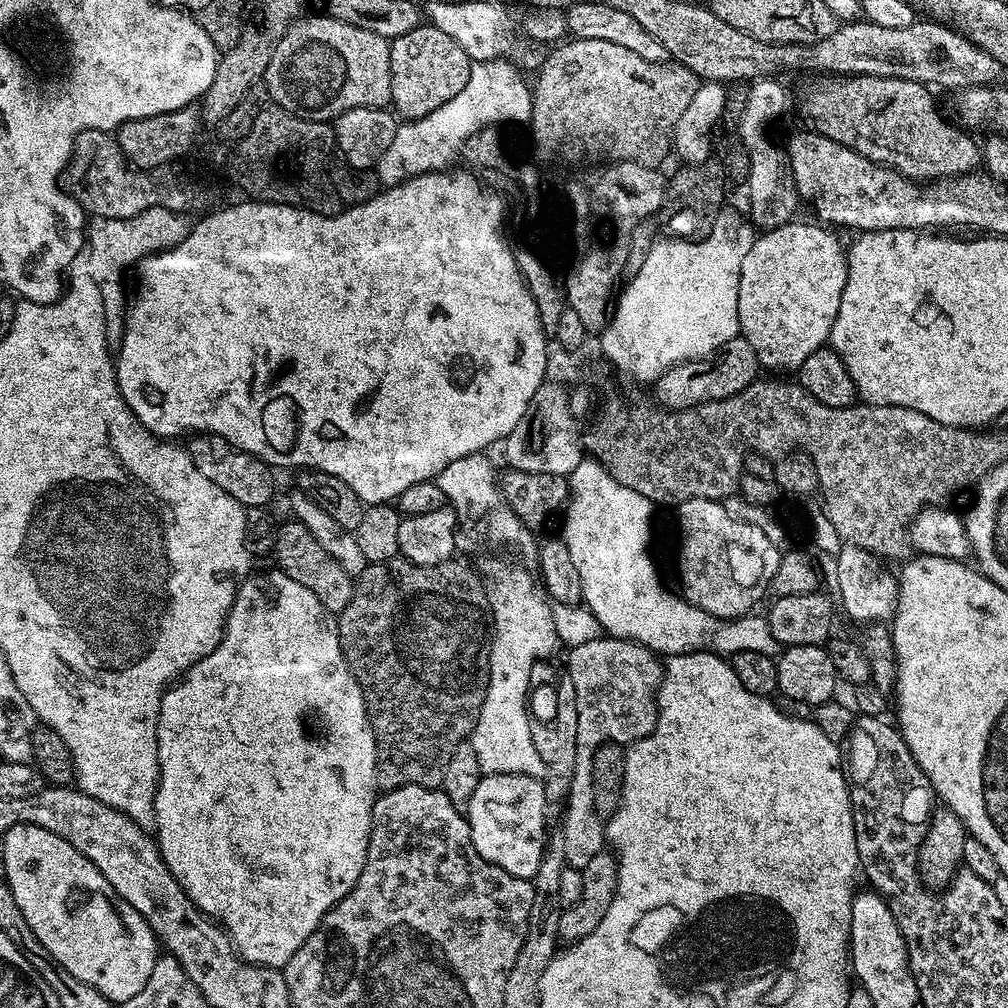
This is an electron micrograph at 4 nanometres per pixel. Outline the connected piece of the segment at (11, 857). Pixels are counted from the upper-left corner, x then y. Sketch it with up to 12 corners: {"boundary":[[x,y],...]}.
{"boundary":[[2,834],[34,938],[122,1006],[158,955],[148,921],[66,838]]}

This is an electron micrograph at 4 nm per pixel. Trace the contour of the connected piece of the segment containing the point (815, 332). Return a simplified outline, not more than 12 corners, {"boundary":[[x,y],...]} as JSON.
{"boundary":[[820,222],[757,235],[738,318],[759,363],[829,343],[846,244]]}

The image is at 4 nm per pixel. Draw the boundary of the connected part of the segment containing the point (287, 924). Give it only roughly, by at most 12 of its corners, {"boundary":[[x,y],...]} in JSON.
{"boundary":[[236,589],[165,687],[154,839],[283,969],[366,862],[333,613]]}

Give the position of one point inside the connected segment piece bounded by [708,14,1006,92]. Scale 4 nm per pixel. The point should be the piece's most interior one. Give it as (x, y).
(928, 52)

